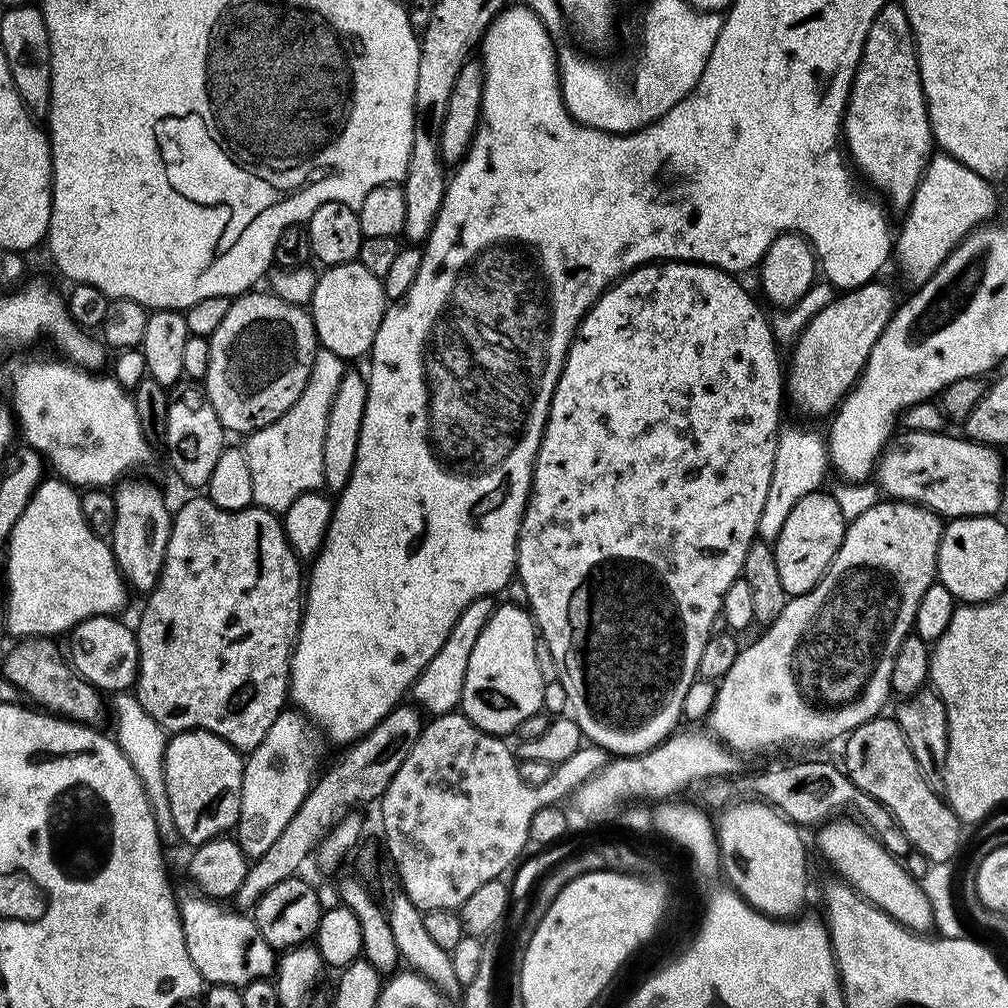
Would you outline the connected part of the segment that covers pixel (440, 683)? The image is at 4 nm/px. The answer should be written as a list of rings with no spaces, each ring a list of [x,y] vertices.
[[[483,596],[470,602],[470,606],[464,608],[458,622],[450,630],[442,650],[438,650],[438,654],[434,654],[432,661],[422,669],[420,677],[412,685],[410,692],[413,697],[416,695],[415,703],[425,713],[443,714],[453,711],[459,705],[466,678],[466,666],[470,662],[470,650],[474,650],[474,642],[478,642],[478,634],[482,634],[482,626],[486,626],[492,611],[497,606],[497,601],[492,596]]]

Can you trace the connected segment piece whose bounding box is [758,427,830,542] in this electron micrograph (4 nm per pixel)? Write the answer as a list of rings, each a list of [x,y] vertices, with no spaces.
[[[785,427],[779,433],[776,442],[776,457],[774,458],[774,474],[770,478],[770,490],[766,490],[766,506],[762,506],[762,518],[760,519],[759,539],[764,542],[775,542],[778,534],[782,534],[782,526],[786,526],[786,517],[806,494],[817,491],[824,480],[824,475],[830,472],[830,461],[828,458],[828,449],[823,443],[808,444],[808,436],[798,428]]]

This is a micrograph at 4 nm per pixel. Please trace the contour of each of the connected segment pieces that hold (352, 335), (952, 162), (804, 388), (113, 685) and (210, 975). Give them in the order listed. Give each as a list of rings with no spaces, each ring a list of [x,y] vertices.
[[[359,262],[334,264],[323,271],[316,277],[310,305],[317,341],[346,362],[352,362],[355,356],[367,357],[372,351],[372,343],[380,329],[386,307],[382,280]]]
[[[939,155],[927,161],[912,203],[907,205],[904,229],[894,240],[894,256],[936,256],[944,264],[949,259],[948,251],[955,244],[957,247],[977,225],[987,221],[996,208],[996,196],[988,185],[991,183],[981,173],[967,168],[953,156]]]
[[[871,280],[859,288],[849,289],[842,296],[822,310],[815,312],[809,317],[808,323],[801,332],[792,352],[790,368],[786,370],[786,398],[798,409],[810,414],[833,413],[839,407],[839,403],[846,397],[848,392],[855,387],[864,367],[867,364],[870,350],[875,346],[881,334],[893,321],[894,292],[893,290]]]
[[[115,615],[92,616],[71,629],[72,656],[70,663],[89,684],[105,693],[120,694],[131,689],[140,670],[140,651],[136,645],[136,633],[127,628]]]
[[[208,898],[199,899],[181,899],[178,907],[180,909],[180,922],[184,926],[184,941],[194,966],[200,971],[201,981],[207,982],[212,986],[218,984],[245,986],[251,983],[252,980],[262,980],[271,977],[275,973],[278,956],[274,949],[262,938],[255,919],[249,918],[244,914],[237,914],[235,911],[232,911],[233,913],[223,912],[219,908],[221,906],[219,903],[213,902]]]

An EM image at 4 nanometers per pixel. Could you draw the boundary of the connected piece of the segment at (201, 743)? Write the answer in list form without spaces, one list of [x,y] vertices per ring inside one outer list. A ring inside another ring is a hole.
[[[177,732],[168,740],[164,751],[166,794],[176,834],[181,841],[184,839],[188,844],[208,844],[215,836],[220,836],[223,832],[231,833],[235,829],[236,821],[240,819],[244,762],[245,757],[237,749],[215,736],[213,732]]]

